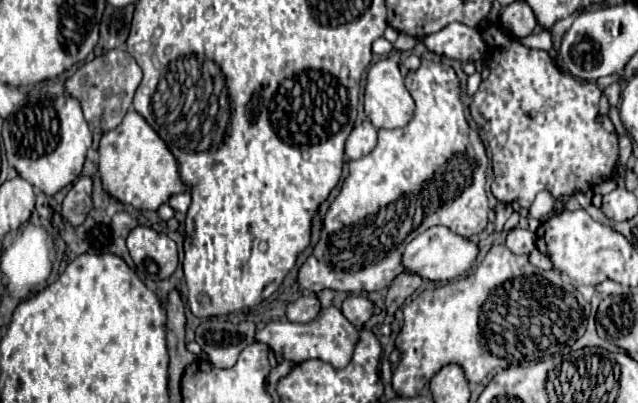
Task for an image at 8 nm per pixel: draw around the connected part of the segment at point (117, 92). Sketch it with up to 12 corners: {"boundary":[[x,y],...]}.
{"boundary":[[116,48],[66,80],[90,130],[104,134],[132,106],[142,70]]}

